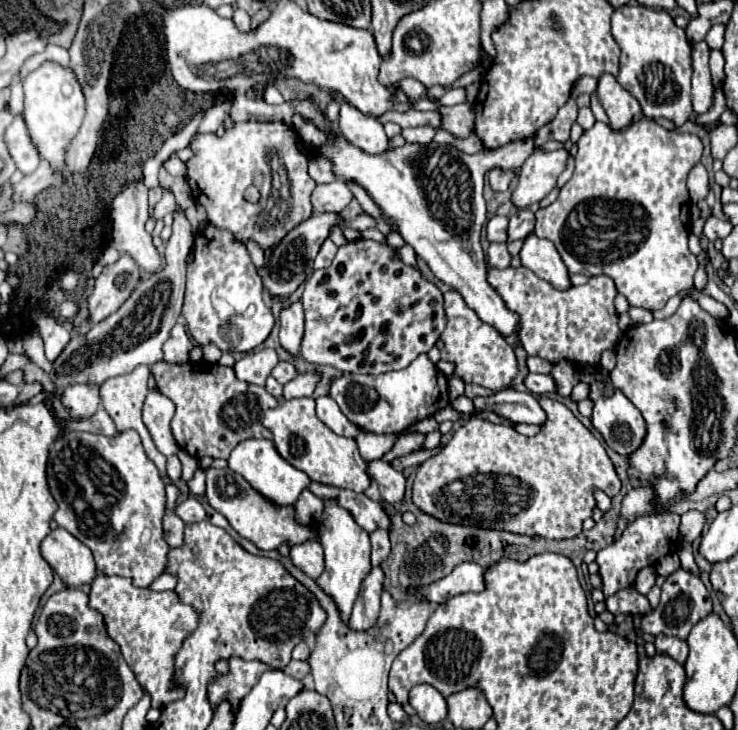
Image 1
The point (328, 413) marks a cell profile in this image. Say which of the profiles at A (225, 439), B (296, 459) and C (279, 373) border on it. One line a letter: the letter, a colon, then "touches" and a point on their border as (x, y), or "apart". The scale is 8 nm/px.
A: apart
B: touches (328, 426)
C: apart

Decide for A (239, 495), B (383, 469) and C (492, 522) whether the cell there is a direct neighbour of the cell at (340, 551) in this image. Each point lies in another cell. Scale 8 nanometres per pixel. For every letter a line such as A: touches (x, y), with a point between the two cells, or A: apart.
A: touches (317, 532)
B: apart
C: apart

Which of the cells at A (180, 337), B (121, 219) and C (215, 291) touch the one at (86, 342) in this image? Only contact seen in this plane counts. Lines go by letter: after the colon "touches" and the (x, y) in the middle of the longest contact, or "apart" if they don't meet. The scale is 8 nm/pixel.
A: touches (167, 339)
B: touches (158, 270)
C: touches (185, 276)

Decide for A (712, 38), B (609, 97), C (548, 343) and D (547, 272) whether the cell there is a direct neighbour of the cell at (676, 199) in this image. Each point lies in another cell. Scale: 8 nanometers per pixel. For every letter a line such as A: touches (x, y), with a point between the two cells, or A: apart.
A: apart
B: touches (617, 130)
C: touches (608, 277)
D: touches (556, 250)

